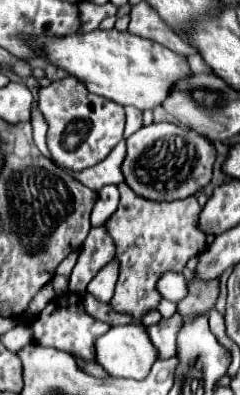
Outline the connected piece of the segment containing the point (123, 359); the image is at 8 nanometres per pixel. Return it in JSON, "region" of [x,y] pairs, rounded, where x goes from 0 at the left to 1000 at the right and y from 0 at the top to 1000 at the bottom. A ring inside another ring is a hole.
{"region":[[[604,823],[463,828],[454,843],[404,853],[396,863],[396,919],[413,919],[463,954],[596,959],[629,939],[629,924],[646,909],[654,909],[654,889],[638,868],[621,863]]]}

